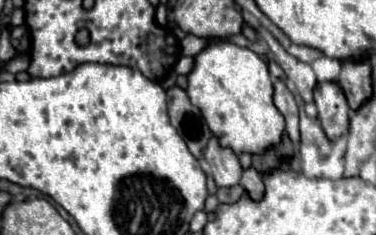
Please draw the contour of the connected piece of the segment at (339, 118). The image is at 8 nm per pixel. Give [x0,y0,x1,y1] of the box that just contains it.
[314,83,350,141]

